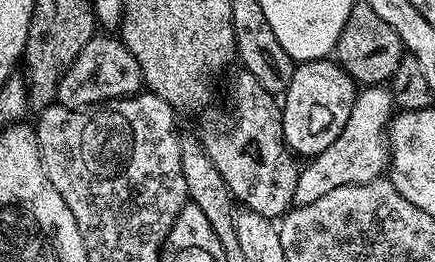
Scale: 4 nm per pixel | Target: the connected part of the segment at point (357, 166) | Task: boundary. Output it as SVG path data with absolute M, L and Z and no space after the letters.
M392 93L381 96L381 116L377 120L373 120L373 124L369 124L369 130L365 130L367 144L363 144L363 140L359 140L361 146L355 146L355 140L335 139L323 153L312 155L310 162L313 163L306 170L304 167L298 176L298 184L295 186L293 198L296 205L315 204L315 200L327 196L327 192L331 192L335 188L356 186L358 182L370 182L386 173L391 157L391 143L387 131L395 114L394 102L395 98Z

